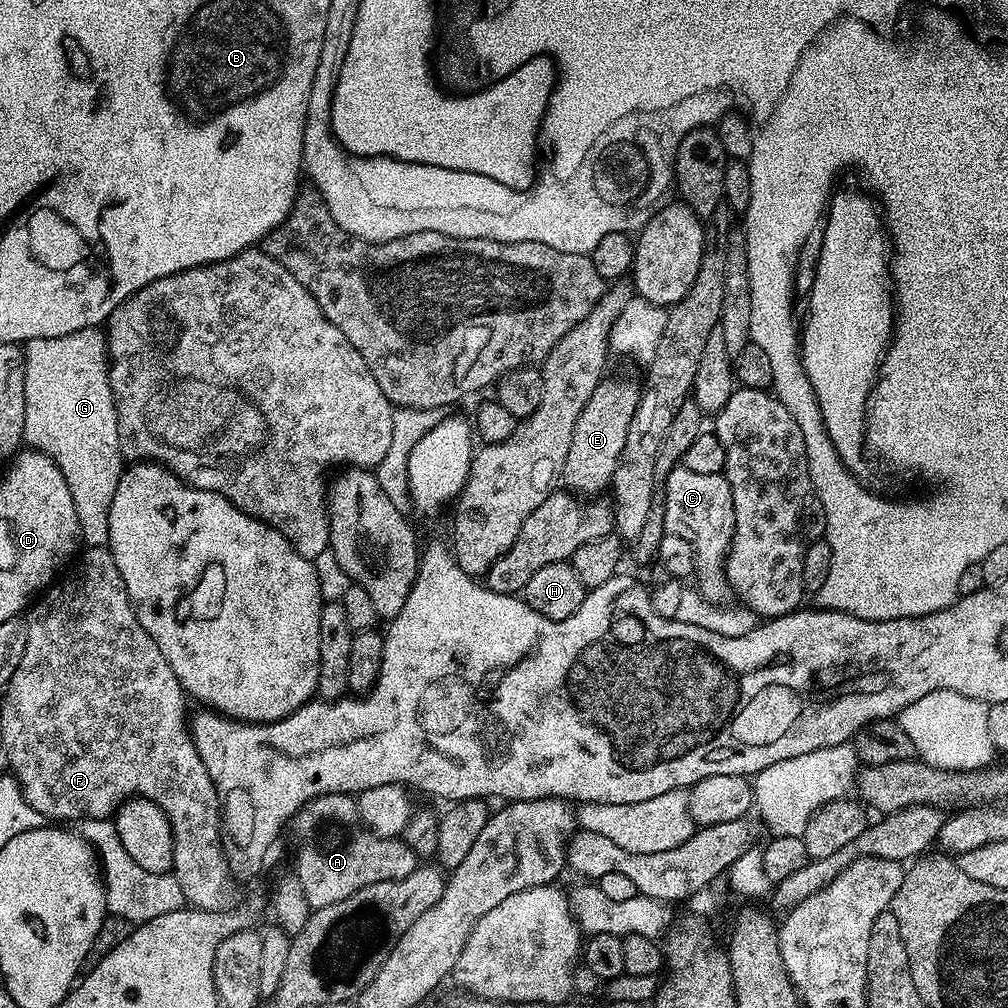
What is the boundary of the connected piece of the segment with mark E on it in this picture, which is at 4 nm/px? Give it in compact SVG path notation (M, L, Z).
M602 382L590 394L578 422L574 426L574 438L570 442L570 454L562 473L562 484L569 493L581 492L587 498L596 498L600 491L612 482L614 470L620 465L620 455L626 446L626 430L636 413L641 389L632 384L608 384Z

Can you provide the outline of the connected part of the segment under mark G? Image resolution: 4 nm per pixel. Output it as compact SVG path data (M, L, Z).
M87 328L62 338L34 338L24 348L26 374L26 422L24 444L29 449L45 452L62 470L80 519L80 535L88 548L102 548L110 538L110 508L118 490L120 475L126 467L122 451L116 396L108 377L108 341L100 328Z

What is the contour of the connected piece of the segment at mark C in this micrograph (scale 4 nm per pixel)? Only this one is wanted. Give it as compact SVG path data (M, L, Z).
M683 466L676 467L662 484L662 505L664 527L667 535L681 536L690 542L696 553L696 572L700 576L698 591L710 604L723 605L727 596L733 595L728 579L724 577L724 561L728 559L728 549L732 547L732 535L736 533L736 498L728 477L723 474L698 474Z

